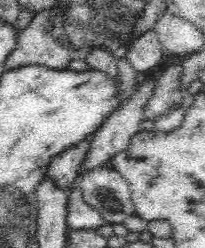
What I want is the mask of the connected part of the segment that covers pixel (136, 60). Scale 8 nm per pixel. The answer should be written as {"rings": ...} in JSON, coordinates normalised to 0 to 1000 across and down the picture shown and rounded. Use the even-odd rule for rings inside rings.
{"rings":[[[746,117],[707,121],[639,173],[605,226],[663,294],[722,290],[776,262],[795,190]]]}

